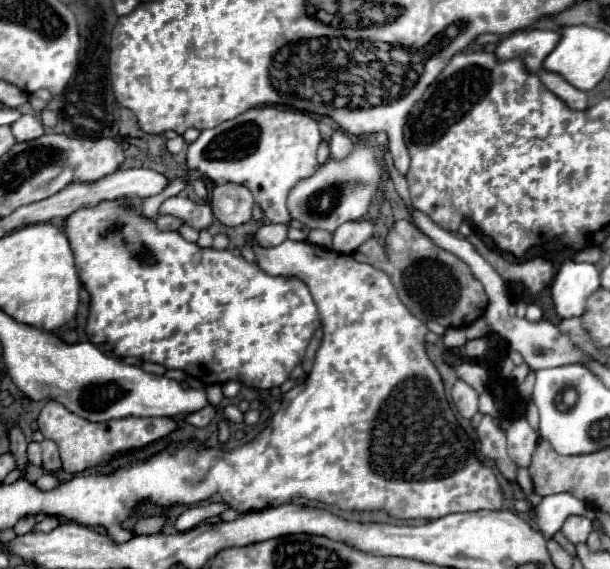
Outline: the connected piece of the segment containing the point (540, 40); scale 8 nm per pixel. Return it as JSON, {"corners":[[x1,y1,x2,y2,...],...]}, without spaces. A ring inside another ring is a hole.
{"corners":[[519,30,509,34,495,50,497,58,521,58,529,72,537,72,545,56,561,40,559,32,553,30]]}

